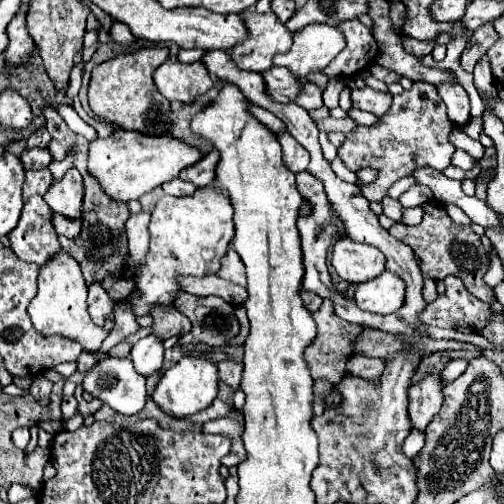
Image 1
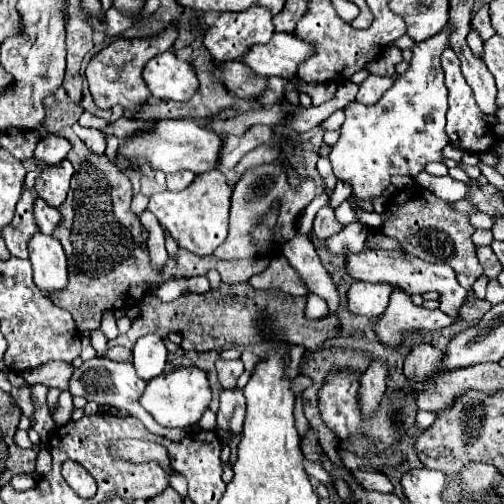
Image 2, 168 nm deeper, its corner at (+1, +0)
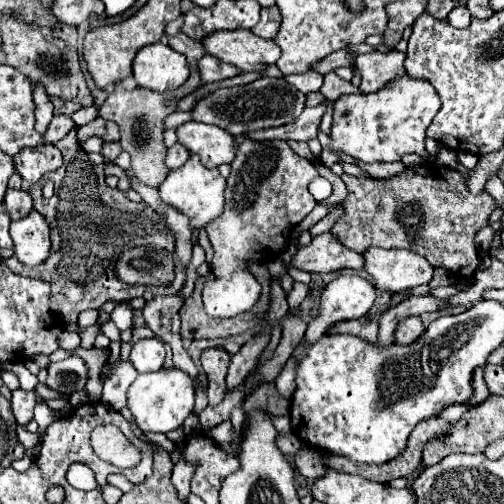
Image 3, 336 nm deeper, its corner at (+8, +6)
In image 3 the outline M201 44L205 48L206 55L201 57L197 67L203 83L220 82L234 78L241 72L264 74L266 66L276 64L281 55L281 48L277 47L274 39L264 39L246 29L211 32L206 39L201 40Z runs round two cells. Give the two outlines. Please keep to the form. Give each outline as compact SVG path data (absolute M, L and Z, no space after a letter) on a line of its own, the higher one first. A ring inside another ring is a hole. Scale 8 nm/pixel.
M246 29L211 32L201 44L208 55L240 68L241 72L264 74L266 66L276 64L281 55L274 39L264 39Z
M207 53L198 61L197 67L203 83L220 82L241 74L240 68L233 67L232 64L221 63L221 60Z

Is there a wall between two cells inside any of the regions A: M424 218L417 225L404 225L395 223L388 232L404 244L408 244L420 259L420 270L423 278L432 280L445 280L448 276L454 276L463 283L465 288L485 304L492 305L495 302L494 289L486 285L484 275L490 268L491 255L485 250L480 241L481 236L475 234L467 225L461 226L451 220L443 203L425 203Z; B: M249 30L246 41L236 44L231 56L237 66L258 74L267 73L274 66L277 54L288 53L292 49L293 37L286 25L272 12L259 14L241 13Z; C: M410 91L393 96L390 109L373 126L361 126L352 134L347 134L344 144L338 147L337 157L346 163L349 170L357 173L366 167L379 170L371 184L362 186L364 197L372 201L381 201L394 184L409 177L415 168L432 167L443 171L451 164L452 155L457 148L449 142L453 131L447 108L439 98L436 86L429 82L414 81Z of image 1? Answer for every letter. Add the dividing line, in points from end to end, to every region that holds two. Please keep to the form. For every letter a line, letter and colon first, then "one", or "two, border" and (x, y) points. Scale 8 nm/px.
A: one
B: one
C: one

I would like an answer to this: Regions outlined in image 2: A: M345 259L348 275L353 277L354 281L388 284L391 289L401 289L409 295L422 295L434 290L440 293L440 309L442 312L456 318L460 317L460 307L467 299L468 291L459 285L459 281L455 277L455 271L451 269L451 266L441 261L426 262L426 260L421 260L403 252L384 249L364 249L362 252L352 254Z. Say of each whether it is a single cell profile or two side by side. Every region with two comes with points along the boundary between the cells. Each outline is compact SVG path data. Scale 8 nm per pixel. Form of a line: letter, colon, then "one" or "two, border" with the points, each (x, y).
A: one

